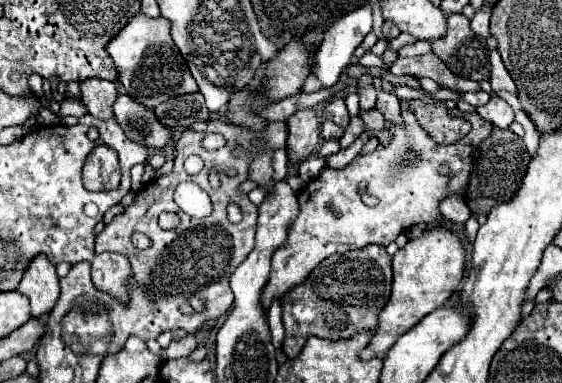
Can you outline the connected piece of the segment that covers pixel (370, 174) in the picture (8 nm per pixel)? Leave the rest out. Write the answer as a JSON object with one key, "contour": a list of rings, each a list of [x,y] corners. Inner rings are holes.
{"contour":[[[400,99],[400,111],[404,123],[386,129],[392,135],[390,143],[380,143],[372,153],[358,155],[342,171],[330,171],[324,167],[312,181],[312,187],[308,183],[306,193],[304,189],[298,193],[300,215],[290,225],[286,247],[280,247],[272,257],[270,281],[262,293],[264,307],[268,307],[274,297],[282,297],[290,287],[304,281],[322,259],[334,253],[362,249],[370,243],[388,245],[408,227],[434,221],[442,199],[466,193],[466,181],[470,179],[472,169],[472,151],[492,133],[492,125],[478,115],[478,125],[472,125],[468,135],[454,145],[438,145],[422,129],[422,125],[418,125],[410,99]],[[444,165],[448,165],[448,175],[440,173]],[[362,181],[366,183],[366,193],[376,197],[378,205],[368,207],[362,201],[358,193],[358,185]],[[330,207],[334,207],[338,215],[330,211]]]}

